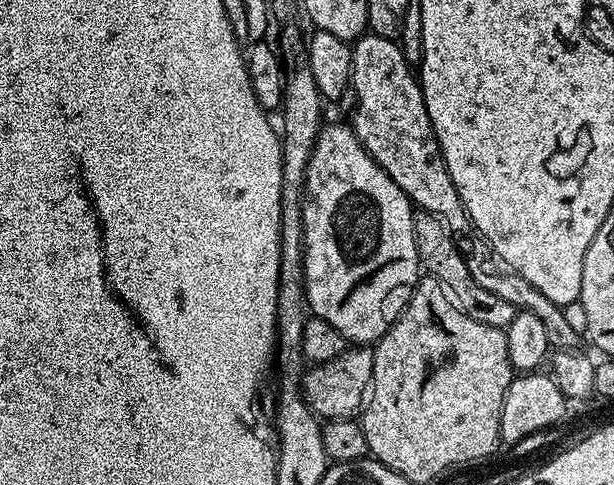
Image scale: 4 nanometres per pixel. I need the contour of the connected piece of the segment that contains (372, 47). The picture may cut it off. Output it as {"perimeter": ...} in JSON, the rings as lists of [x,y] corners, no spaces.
{"perimeter":[[[372,34],[357,39],[352,45],[348,87],[351,94],[353,92],[351,127],[355,138],[383,170],[389,169],[389,158],[437,158],[435,146],[441,146],[441,141],[435,138],[431,116],[427,114],[427,106],[423,102],[421,81],[414,65],[409,63],[397,40],[388,40]]]}

